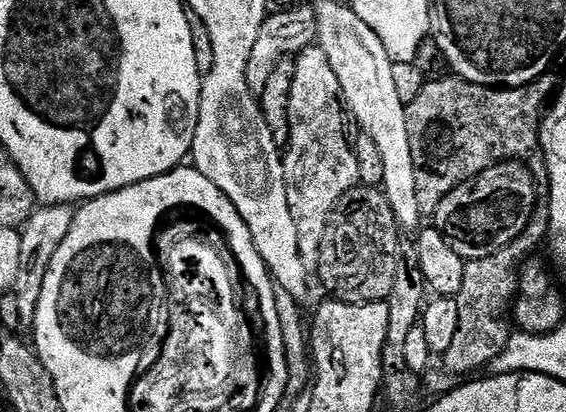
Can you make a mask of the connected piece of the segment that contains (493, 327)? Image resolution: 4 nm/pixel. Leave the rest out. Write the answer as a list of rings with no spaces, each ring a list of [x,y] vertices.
[[[537,207],[532,221],[525,232],[501,252],[496,252],[486,266],[468,266],[463,275],[462,288],[454,297],[458,306],[458,330],[450,350],[442,353],[443,367],[457,377],[476,374],[479,368],[487,369],[502,350],[506,350],[508,339],[514,328],[510,323],[510,309],[513,307],[520,286],[520,270],[528,256],[539,244],[548,239],[550,214],[547,207]]]

